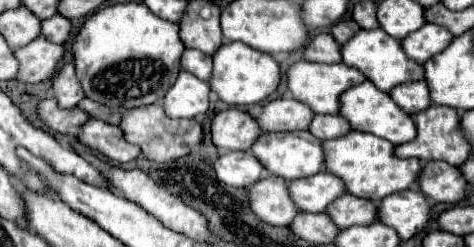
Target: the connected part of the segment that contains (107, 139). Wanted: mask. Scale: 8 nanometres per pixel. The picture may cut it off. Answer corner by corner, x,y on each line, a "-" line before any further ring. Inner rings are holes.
90,118
86,124
80,126
78,140
84,146
100,152
102,156
114,162
130,162
140,156
140,148
136,144
126,142
118,126
112,126
94,118

